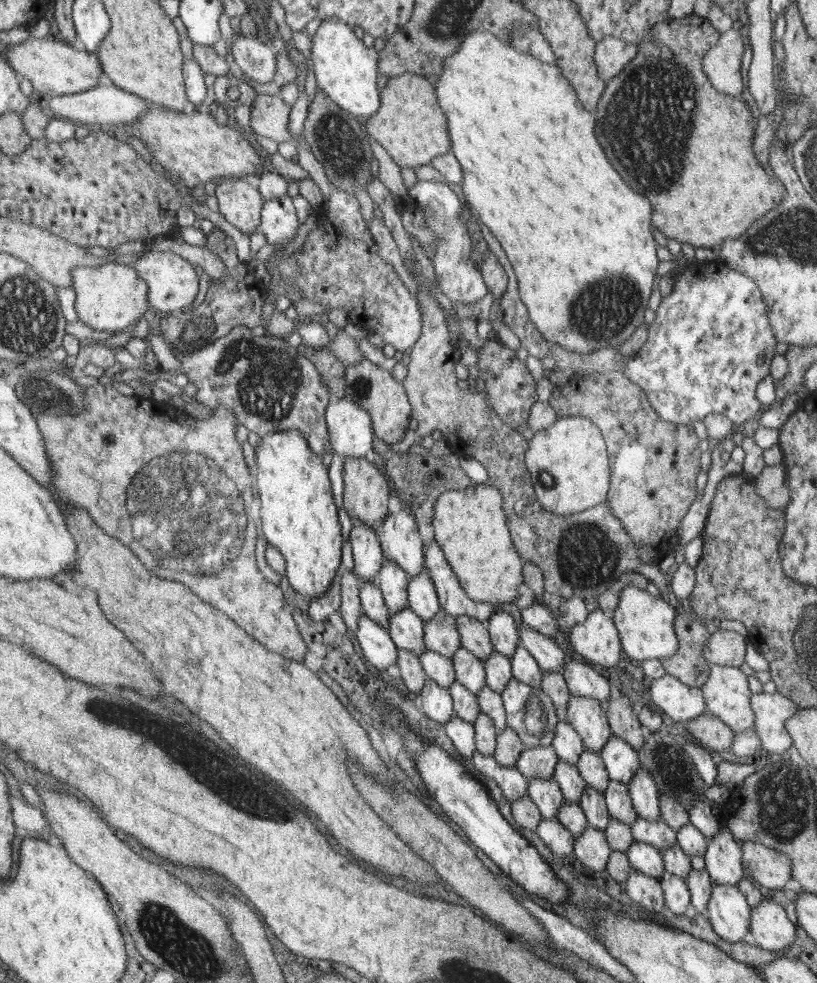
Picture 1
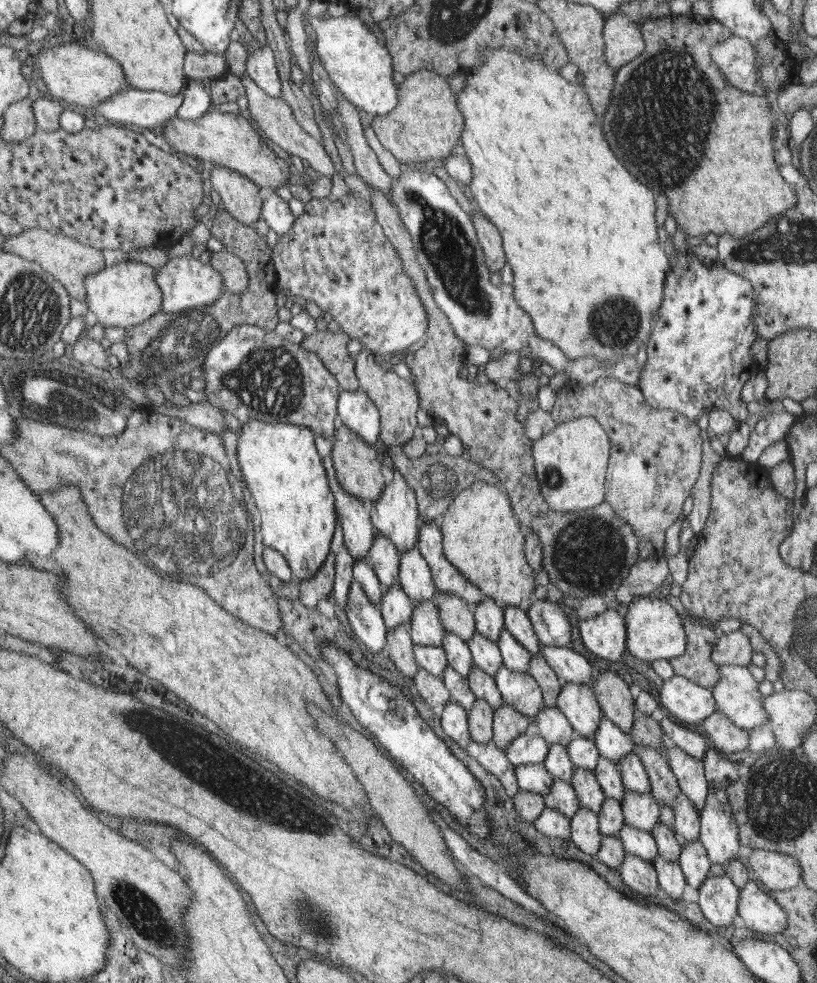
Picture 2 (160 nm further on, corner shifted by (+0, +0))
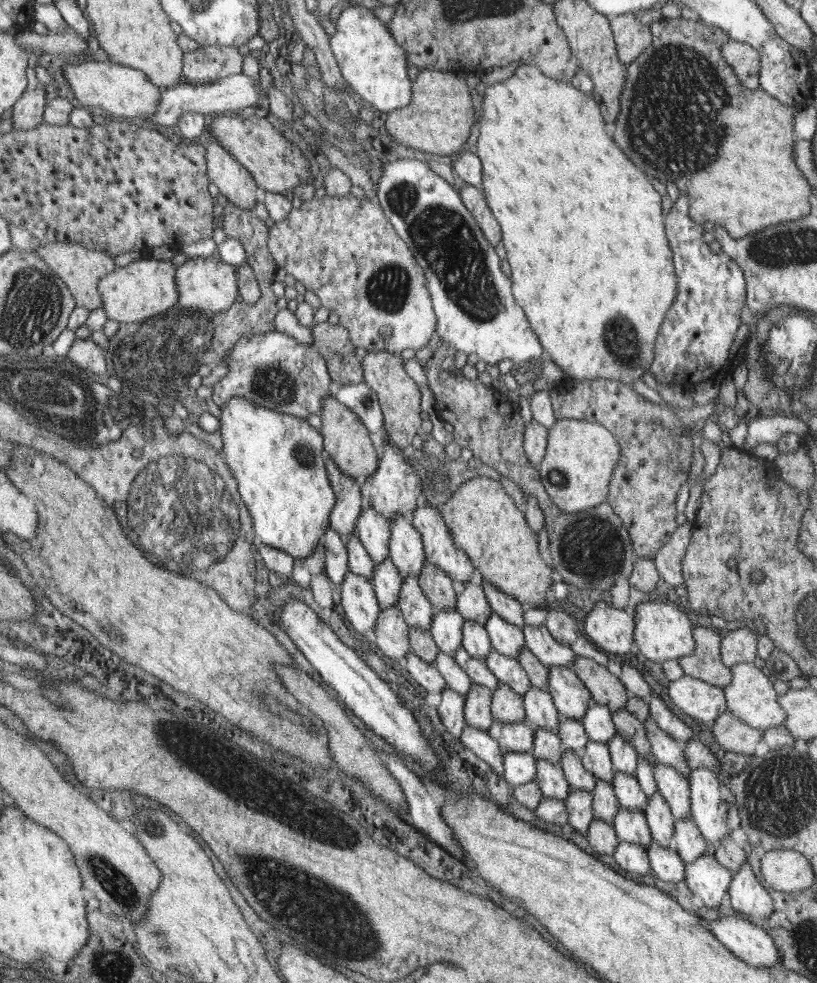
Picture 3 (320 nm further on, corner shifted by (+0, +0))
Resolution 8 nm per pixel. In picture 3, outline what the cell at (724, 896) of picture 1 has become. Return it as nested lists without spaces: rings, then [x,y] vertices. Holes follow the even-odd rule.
[[[708,851],[694,862],[685,864],[685,882],[694,898],[702,905],[715,909],[730,887],[734,874],[722,866]]]

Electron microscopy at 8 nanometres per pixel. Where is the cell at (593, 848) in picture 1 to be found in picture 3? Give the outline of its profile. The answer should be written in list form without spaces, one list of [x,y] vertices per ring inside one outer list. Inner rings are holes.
[[[570,787],[568,796],[565,798],[568,820],[581,835],[586,836],[593,814],[593,793],[587,790],[578,790]]]

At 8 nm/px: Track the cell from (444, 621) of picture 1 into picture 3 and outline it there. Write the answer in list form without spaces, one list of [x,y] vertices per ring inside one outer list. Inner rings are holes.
[[[417,576],[403,578],[400,595],[397,605],[409,626],[429,630],[435,610],[420,589]]]

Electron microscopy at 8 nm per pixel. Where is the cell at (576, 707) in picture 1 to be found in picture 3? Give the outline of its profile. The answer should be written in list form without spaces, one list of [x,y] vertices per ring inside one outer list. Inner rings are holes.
[[[552,666],[549,670],[548,691],[560,718],[571,718],[581,722],[581,718],[593,702],[590,689],[573,669]]]

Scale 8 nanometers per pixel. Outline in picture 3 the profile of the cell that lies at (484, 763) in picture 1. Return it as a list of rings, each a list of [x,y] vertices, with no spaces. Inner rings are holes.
[[[466,725],[459,736],[460,742],[467,746],[478,758],[488,763],[494,772],[503,776],[503,751],[488,732]]]

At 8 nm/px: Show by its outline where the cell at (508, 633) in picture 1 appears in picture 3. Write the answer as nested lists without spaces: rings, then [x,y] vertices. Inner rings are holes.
[[[466,581],[462,594],[458,594],[457,611],[468,620],[484,625],[490,614],[494,613],[486,599],[486,594],[478,581]]]

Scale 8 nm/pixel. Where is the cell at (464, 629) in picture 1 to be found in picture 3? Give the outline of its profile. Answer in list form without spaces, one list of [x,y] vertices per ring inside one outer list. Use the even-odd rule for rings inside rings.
[[[425,561],[418,576],[420,589],[431,602],[435,611],[452,609],[457,611],[457,595],[452,579],[441,568]]]

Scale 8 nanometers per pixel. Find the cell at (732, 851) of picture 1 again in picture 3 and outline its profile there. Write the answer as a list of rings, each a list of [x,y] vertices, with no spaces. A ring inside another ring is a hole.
[[[704,768],[692,769],[689,774],[689,789],[691,800],[691,817],[700,829],[706,842],[718,846],[719,842],[732,830],[740,827],[739,808],[735,804],[735,795],[720,784],[716,773]]]

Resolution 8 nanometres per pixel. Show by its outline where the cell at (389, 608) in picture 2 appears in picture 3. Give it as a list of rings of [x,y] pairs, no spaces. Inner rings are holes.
[[[389,557],[379,565],[375,565],[370,581],[381,610],[390,605],[397,605],[403,578]]]

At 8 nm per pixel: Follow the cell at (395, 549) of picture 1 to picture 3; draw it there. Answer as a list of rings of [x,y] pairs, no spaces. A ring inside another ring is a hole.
[[[385,440],[383,456],[380,459],[380,468],[375,470],[366,480],[363,486],[363,497],[368,505],[383,514],[389,523],[394,522],[394,517],[401,514],[410,518],[416,508],[416,500],[422,494],[422,480],[416,474],[416,468],[412,468],[406,458],[402,456],[402,450],[394,450],[392,442]]]

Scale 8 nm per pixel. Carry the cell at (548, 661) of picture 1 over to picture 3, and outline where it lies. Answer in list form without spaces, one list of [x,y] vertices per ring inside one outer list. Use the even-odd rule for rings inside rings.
[[[479,578],[478,580],[493,612],[523,630],[525,624],[523,612],[525,609],[521,602],[516,601],[512,596],[508,596],[508,594],[504,594],[504,592],[500,592],[498,588],[494,588],[490,582],[486,581],[483,578]]]

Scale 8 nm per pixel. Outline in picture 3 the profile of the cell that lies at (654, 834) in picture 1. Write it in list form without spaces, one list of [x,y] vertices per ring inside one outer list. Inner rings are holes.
[[[615,770],[611,785],[619,800],[619,807],[628,812],[646,812],[648,797],[640,788],[638,779],[634,775]]]

